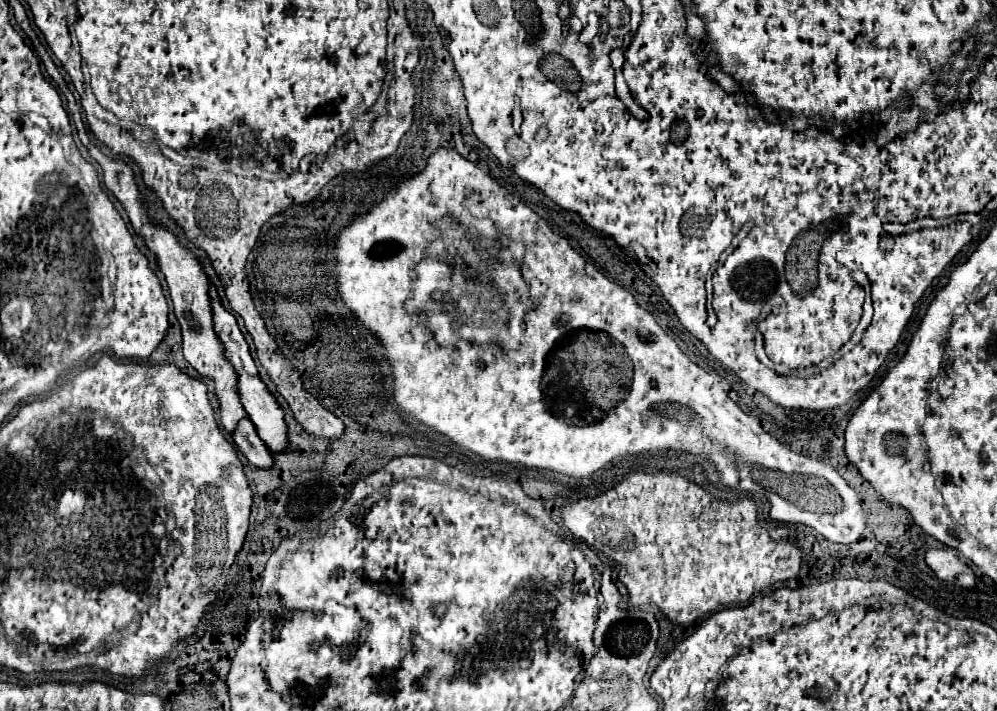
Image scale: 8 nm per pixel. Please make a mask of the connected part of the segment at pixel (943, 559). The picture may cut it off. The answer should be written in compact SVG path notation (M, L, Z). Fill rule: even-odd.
M931 548L925 554L925 562L943 580L957 582L963 588L973 588L975 586L975 574L973 574L973 570L953 550Z

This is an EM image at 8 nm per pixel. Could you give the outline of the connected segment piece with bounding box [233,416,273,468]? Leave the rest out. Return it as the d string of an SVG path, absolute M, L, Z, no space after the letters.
M245 416L237 422L237 428L233 430L233 442L237 444L237 448L245 454L245 458L253 466L259 466L259 468L271 468L273 466L271 452L267 450L265 442L259 438L249 416Z

